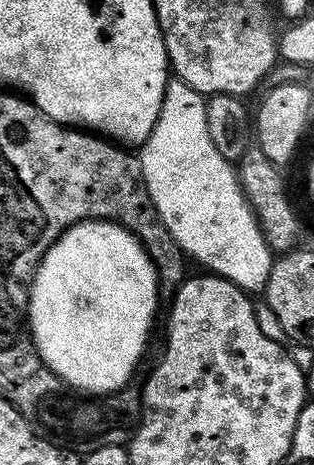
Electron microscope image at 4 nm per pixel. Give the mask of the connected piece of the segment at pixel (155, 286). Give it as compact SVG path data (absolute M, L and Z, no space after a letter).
M78 221L70 225L63 234L47 248L47 254L39 260L39 266L35 269L35 275L29 282L29 296L27 299L27 323L31 330L31 339L35 342L35 350L39 357L51 370L59 376L64 386L75 391L82 391L87 395L106 395L116 392L128 384L131 372L139 365L143 357L143 348L147 345L147 336L151 333L151 320L155 317L155 300L159 297L160 282L157 280L155 264L147 250L143 248L139 238L119 225L116 221Z

